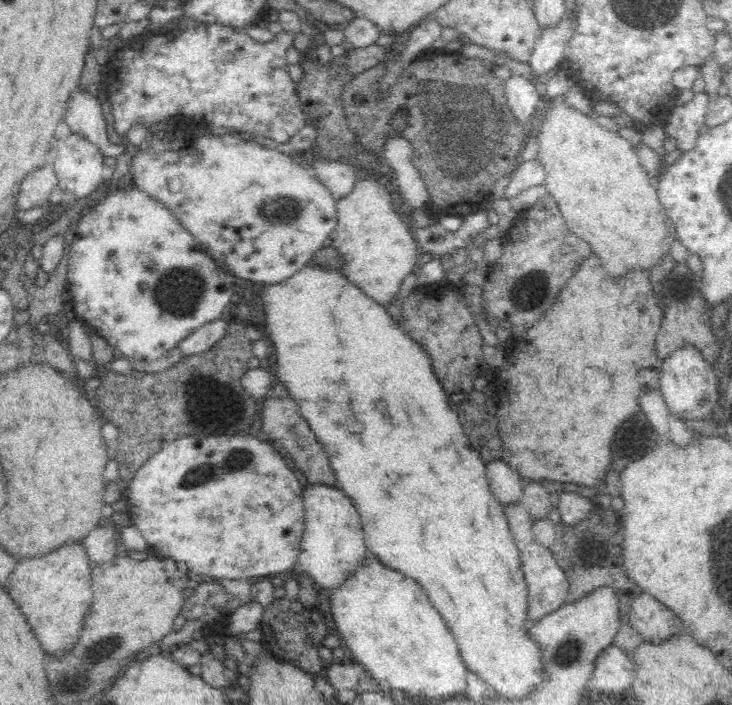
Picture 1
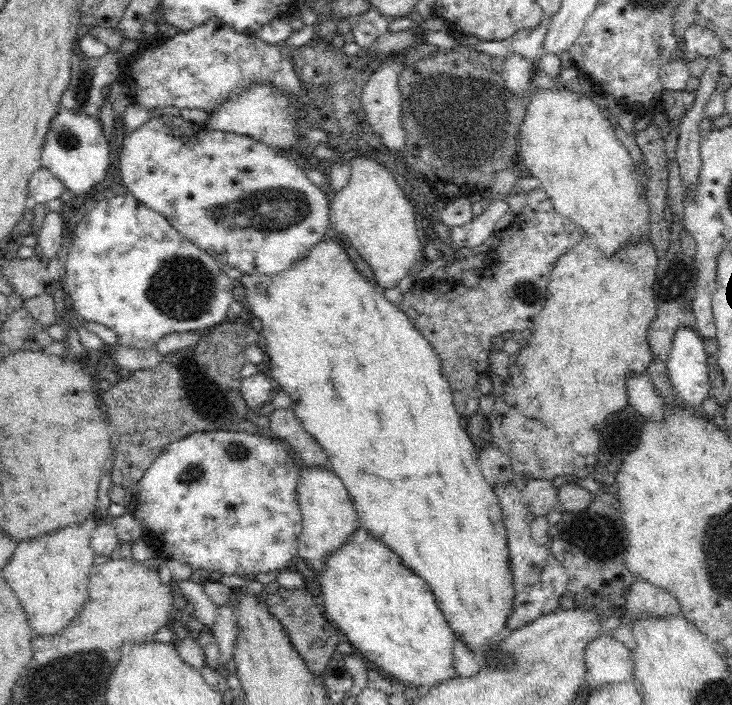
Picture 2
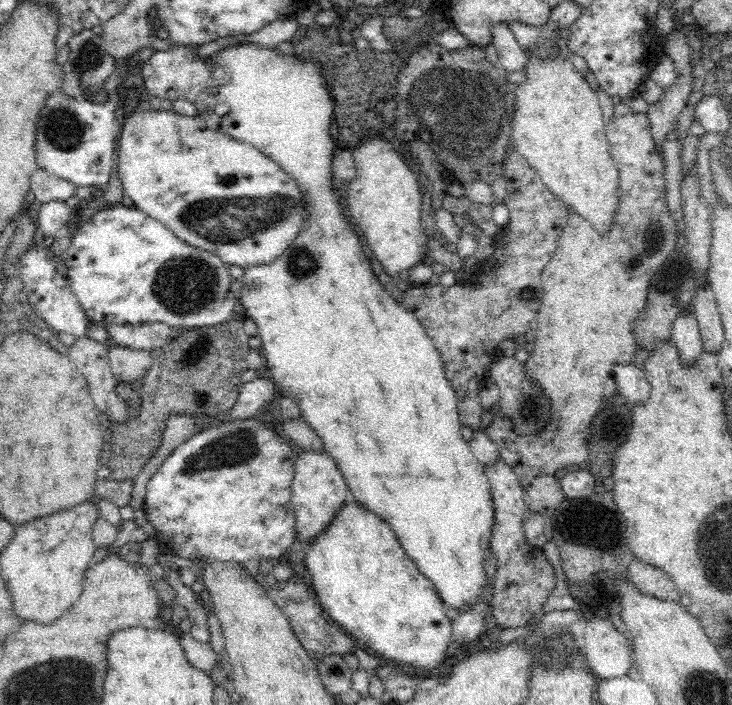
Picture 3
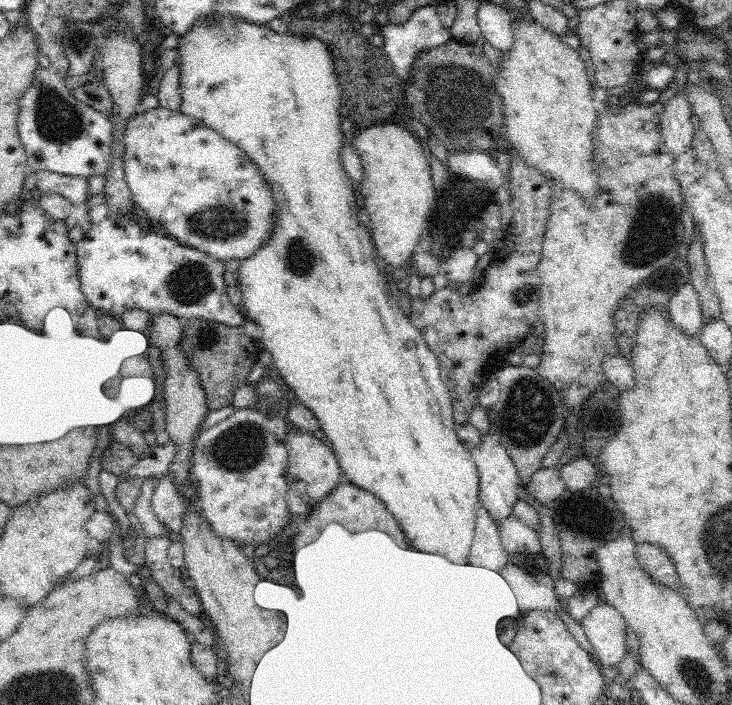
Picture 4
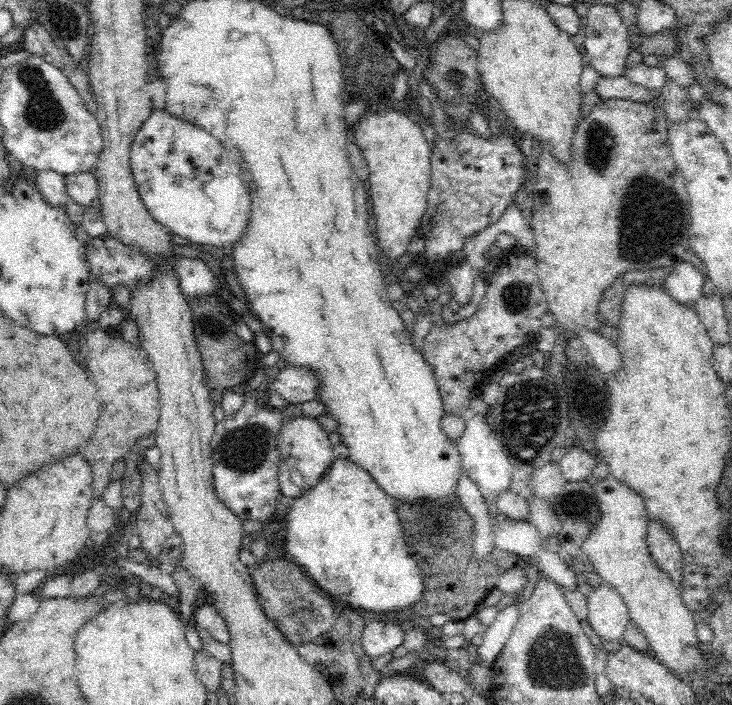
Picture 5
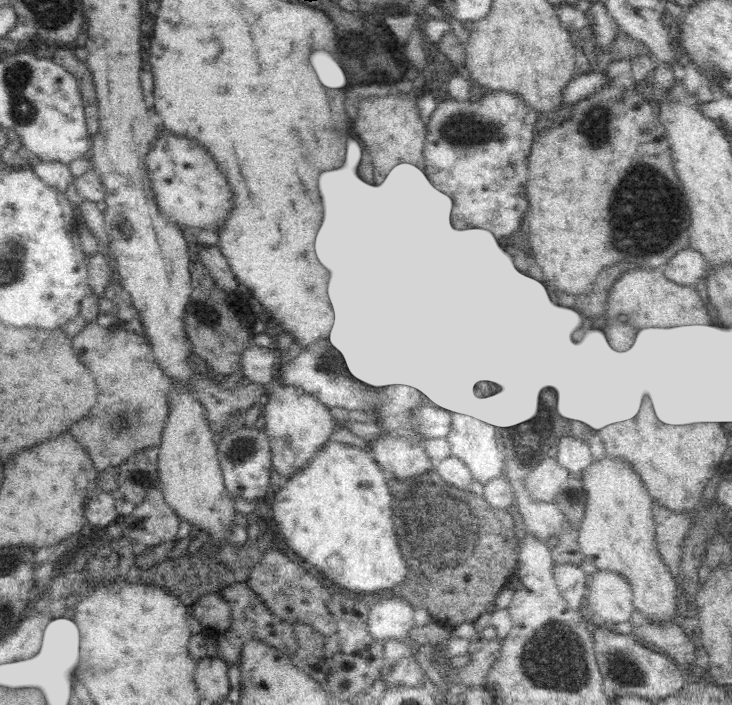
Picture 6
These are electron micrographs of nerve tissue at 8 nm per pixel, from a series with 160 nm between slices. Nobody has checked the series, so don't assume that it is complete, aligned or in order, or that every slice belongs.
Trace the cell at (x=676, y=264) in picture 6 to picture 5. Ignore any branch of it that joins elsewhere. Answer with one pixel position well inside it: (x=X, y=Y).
(x=685, y=286)

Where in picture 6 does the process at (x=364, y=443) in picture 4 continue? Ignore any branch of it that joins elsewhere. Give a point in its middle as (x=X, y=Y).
(x=257, y=80)

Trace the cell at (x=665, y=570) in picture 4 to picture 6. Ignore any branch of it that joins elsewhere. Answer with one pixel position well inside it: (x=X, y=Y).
(x=669, y=529)

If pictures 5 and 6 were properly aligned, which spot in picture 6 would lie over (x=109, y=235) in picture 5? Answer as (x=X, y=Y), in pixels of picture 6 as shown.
(x=109, y=235)

